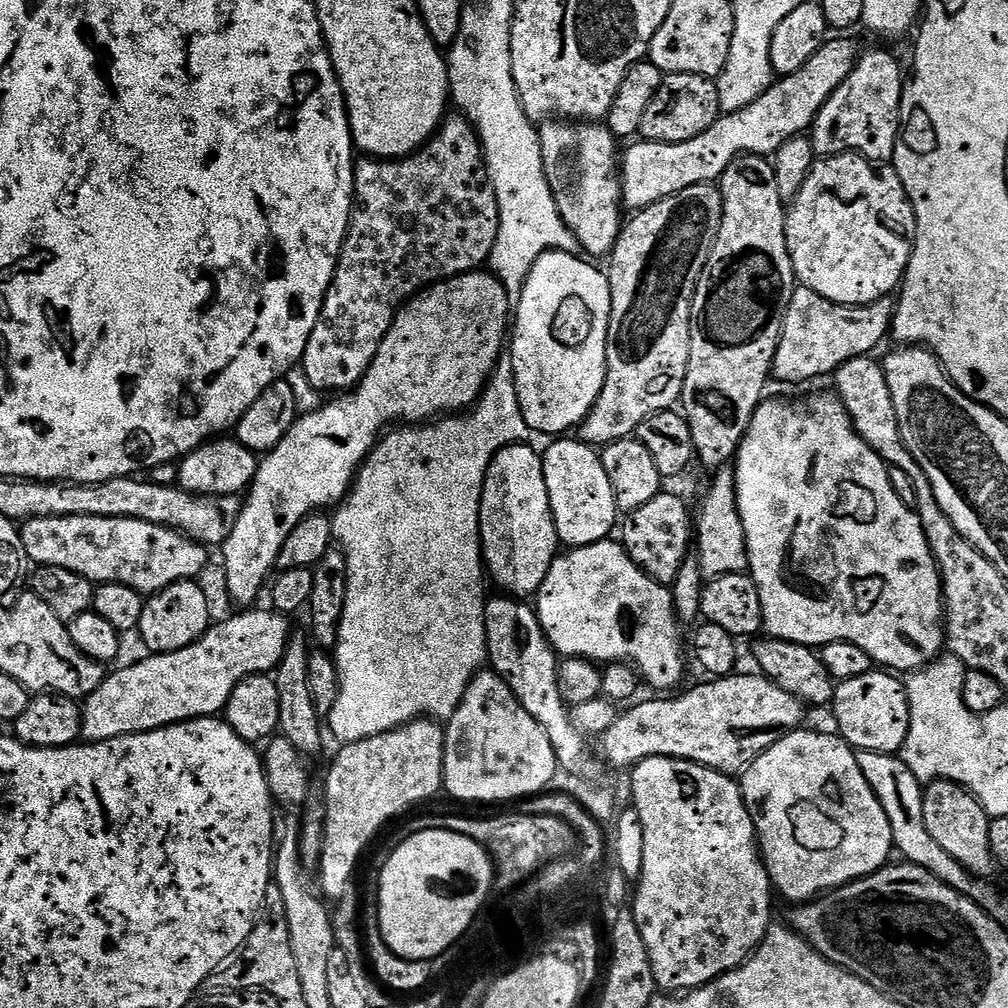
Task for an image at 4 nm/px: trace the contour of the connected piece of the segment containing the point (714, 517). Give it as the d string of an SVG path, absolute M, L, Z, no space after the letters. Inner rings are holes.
M720 470L715 473L712 485L704 496L704 505L694 524L694 540L700 544L698 559L705 577L729 576L735 572L744 572L748 567L748 547L742 518L736 501L736 477L731 471Z

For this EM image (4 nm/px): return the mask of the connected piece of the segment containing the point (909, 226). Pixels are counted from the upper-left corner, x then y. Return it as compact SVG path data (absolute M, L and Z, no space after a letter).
M843 152L840 156L826 156L817 159L806 178L806 182L802 184L802 190L797 194L795 200L791 201L786 212L784 225L786 226L786 242L790 250L792 265L796 271L797 281L803 287L814 290L814 294L822 294L822 298L835 304L872 304L876 300L891 297L901 287L904 272L912 257L912 246L916 239L916 211L912 208L912 203L908 201L908 195L898 178L895 167L877 166L873 161L864 156L858 156L854 152Z

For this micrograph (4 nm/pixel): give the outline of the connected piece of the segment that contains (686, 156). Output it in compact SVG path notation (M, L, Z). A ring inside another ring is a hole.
M829 38L824 45L798 70L789 76L781 76L768 87L766 94L750 106L737 112L721 115L698 138L690 138L677 144L659 144L644 140L633 148L623 149L622 163L618 168L622 204L625 209L639 210L657 204L682 190L699 184L719 181L720 176L742 154L771 157L790 138L805 135L811 129L816 116L832 97L832 92L846 82L858 59L856 44L852 40Z

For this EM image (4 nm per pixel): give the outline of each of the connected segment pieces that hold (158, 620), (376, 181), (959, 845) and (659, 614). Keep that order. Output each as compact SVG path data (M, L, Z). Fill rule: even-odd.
M195 579L180 580L145 599L138 636L144 639L149 653L177 652L204 637L214 617L207 594L196 583Z
M449 115L436 129L436 135L420 151L412 153L411 156L392 159L364 158L361 164L359 161L355 165L356 191L354 193L352 223L348 226L348 236L344 239L344 249L340 252L339 260L336 261L336 273L328 288L318 322L306 342L302 361L302 367L310 386L314 386L316 391L321 394L327 394L327 392L340 394L345 390L355 388L360 383L378 354L378 346L382 346L382 338L386 338L390 326L396 320L397 312L400 311L405 301L417 295L425 286L431 286L437 282L447 282L451 276L461 276L463 272L475 272L488 263L488 256L494 250L494 242L498 238L498 226L500 225L498 202L494 194L494 186L488 177L488 167L484 164L484 152L480 148L480 139L476 137L476 130L464 115L455 115Z
M934 780L924 788L924 805L922 814L926 814L926 830L930 830L930 835L934 837L934 842L950 854L966 870L970 870L975 876L981 878L991 877L992 871L997 871L998 865L996 859L992 856L992 847L990 846L990 826L992 820L989 817L988 810L978 802L978 798L973 792L962 784L956 784L952 780Z
M615 539L599 540L596 544L591 544L585 548L573 548L557 555L556 561L550 566L550 574L546 574L546 582L542 582L540 591L534 597L534 607L536 609L536 617L540 620L542 630L546 634L546 638L551 642L552 647L557 653L564 658L583 657L585 660L591 660L601 666L611 666L613 664L632 665L635 671L639 673L644 680L652 688L676 688L684 680L684 648L686 652L686 640L680 637L682 625L676 615L676 605L672 603L671 591L665 585L659 584L657 580L653 580L637 566L630 557L628 551L625 550L623 543L617 542Z

